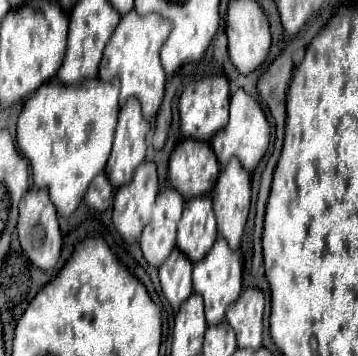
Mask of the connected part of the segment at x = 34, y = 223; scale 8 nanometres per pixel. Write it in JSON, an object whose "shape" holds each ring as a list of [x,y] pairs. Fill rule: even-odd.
{"shape":[[[30,190],[20,202],[20,216],[18,216],[18,238],[24,254],[32,262],[32,266],[40,270],[52,270],[58,264],[60,250],[62,250],[62,232],[56,222],[56,212],[48,212],[50,196],[46,190]]]}

